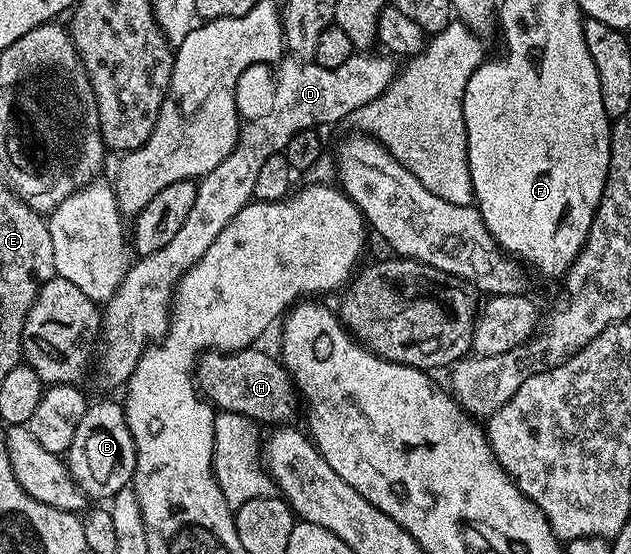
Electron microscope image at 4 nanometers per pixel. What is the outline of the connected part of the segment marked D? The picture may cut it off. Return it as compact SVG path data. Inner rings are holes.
M356 55L345 59L345 63L341 63L341 67L321 67L314 63L304 63L299 59L287 59L278 66L279 70L275 73L275 82L271 85L271 65L254 65L249 67L241 75L241 79L237 79L237 87L235 88L235 98L237 99L237 109L240 118L243 122L239 131L239 138L235 146L229 151L229 155L225 155L225 159L221 159L221 163L217 163L217 167L213 167L213 171L209 171L198 182L199 190L197 191L197 199L193 199L193 208L189 210L189 219L185 219L185 224L182 225L181 231L177 231L177 235L173 235L173 240L170 243L165 243L165 247L161 247L161 251L153 251L153 255L139 257L138 260L128 268L127 273L123 276L123 282L119 285L117 291L108 301L102 306L101 309L101 348L97 353L97 361L99 357L99 381L107 389L115 389L118 387L126 386L127 380L131 378L131 372L139 365L141 355L147 349L147 346L152 343L162 341L163 336L167 334L167 329L171 326L171 303L175 295L175 287L178 285L179 280L184 277L189 271L189 267L193 267L193 263L197 263L197 259L201 259L201 255L205 255L205 251L209 251L209 247L213 244L213 239L217 239L217 235L221 235L221 231L225 231L225 227L237 215L237 211L241 211L245 206L250 205L254 195L255 188L257 187L257 175L261 171L261 166L265 163L265 159L269 159L269 155L277 155L283 153L287 148L289 139L293 139L293 135L297 135L306 129L315 129L319 125L335 125L338 121L346 122L351 114L357 111L357 107L365 107L365 103L369 103L373 99L377 99L377 95L382 93L390 87L391 82L397 76L397 66L391 61L392 58L387 55L383 57L367 57L371 55Z

